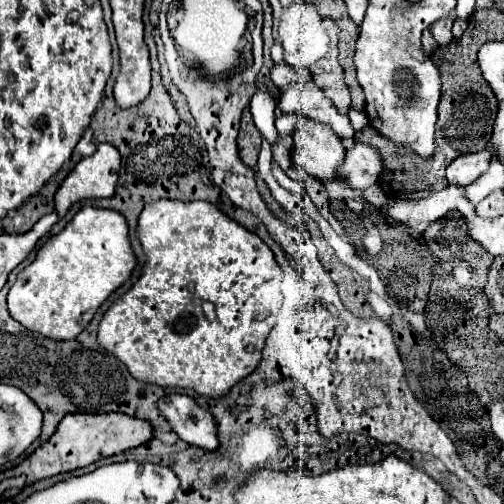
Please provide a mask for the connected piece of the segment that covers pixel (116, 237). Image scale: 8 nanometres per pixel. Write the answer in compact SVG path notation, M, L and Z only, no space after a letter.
M84 205L60 233L38 249L36 259L18 273L8 293L10 315L42 337L74 339L86 329L108 295L130 279L134 265L136 257L128 243L126 219L114 209Z

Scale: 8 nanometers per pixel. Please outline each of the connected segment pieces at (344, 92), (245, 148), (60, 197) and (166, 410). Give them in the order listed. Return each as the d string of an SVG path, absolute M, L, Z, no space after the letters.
M324 19L322 23L330 37L330 51L326 53L326 57L322 57L320 61L316 61L316 65L310 67L312 81L324 91L324 95L336 105L336 109L346 115L350 109L350 93L344 83L344 69L338 63L338 27L330 19Z
M244 111L242 123L240 123L240 137L238 137L238 149L240 149L240 159L248 165L248 167L256 167L256 157L260 151L260 143L262 143L262 133L256 129L250 111Z
M100 143L96 147L96 151L84 159L78 161L78 165L74 167L74 171L64 179L64 183L58 187L56 195L54 195L54 205L56 205L56 213L60 217L64 217L64 213L70 209L72 203L82 201L82 199L98 199L98 197L112 197L114 195L114 187L118 181L118 171L120 171L120 153L108 145L108 143Z
M166 395L158 401L160 413L168 419L172 431L186 443L202 449L216 449L216 425L212 415L198 407L188 395Z

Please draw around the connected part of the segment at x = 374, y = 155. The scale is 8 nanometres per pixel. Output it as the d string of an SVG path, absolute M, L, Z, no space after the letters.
M356 143L354 149L346 151L344 165L340 167L340 173L348 177L348 185L354 189L366 189L368 185L378 183L382 171L380 151L366 143Z

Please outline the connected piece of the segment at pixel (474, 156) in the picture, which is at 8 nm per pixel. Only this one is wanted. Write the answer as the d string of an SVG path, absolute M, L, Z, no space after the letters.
M488 149L460 155L448 165L446 179L450 185L468 185L488 171L490 161L492 161L492 153Z

